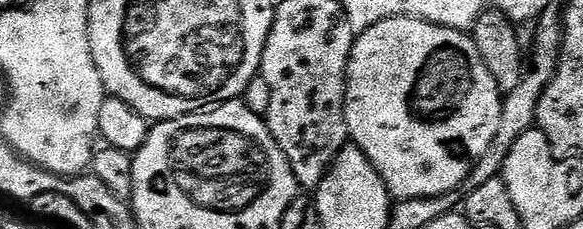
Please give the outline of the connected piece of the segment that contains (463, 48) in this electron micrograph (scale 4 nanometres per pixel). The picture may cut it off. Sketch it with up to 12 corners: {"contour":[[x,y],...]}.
{"contour":[[358,31],[343,109],[392,199],[455,194],[501,128],[470,33]]}

